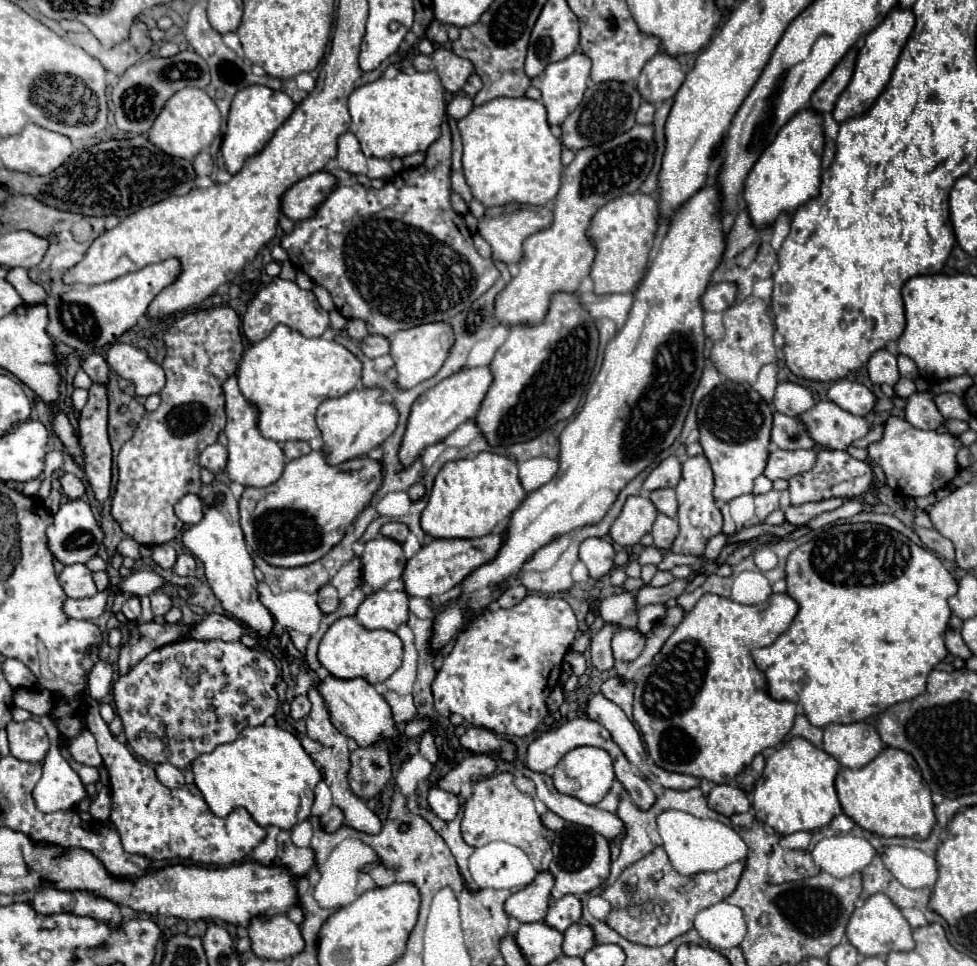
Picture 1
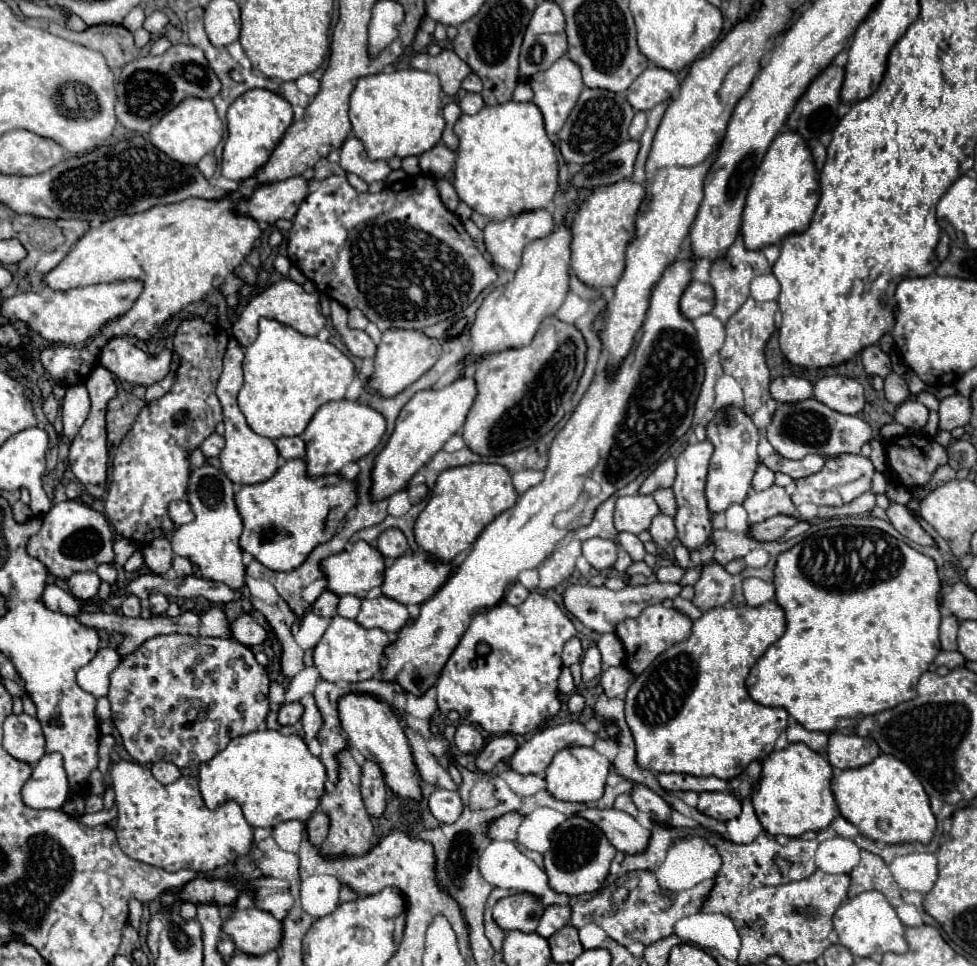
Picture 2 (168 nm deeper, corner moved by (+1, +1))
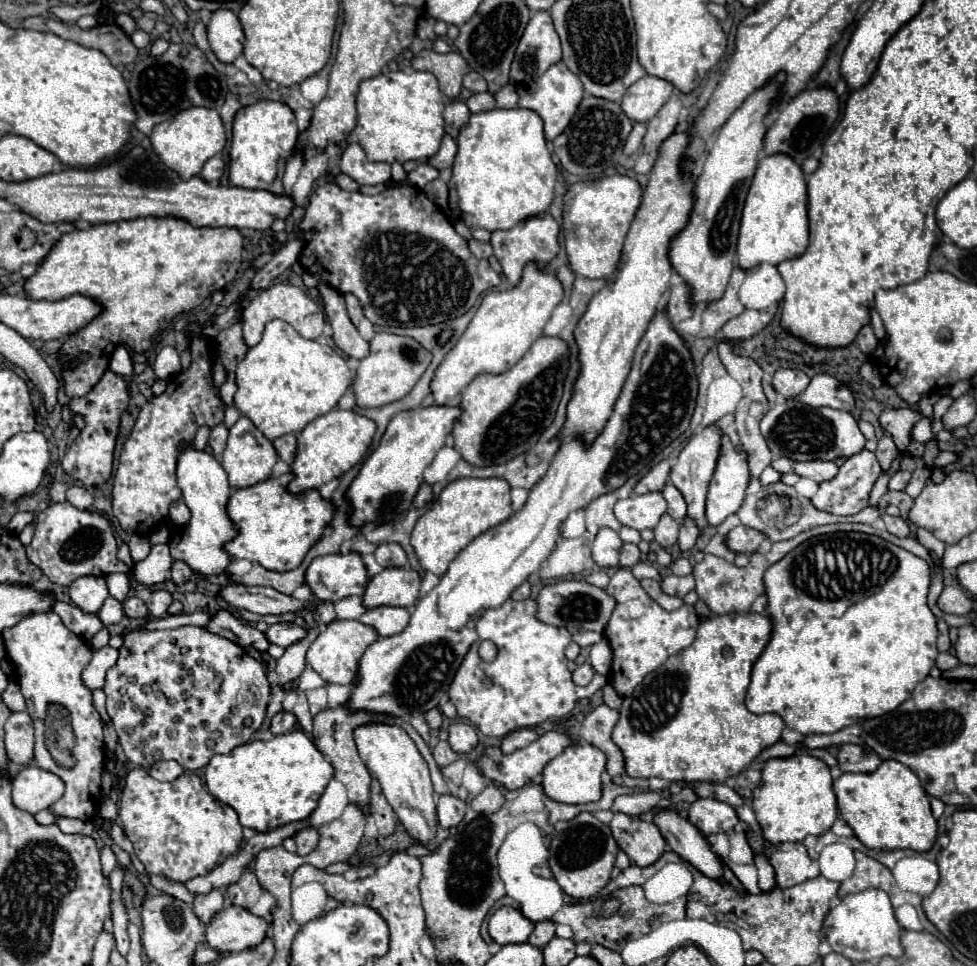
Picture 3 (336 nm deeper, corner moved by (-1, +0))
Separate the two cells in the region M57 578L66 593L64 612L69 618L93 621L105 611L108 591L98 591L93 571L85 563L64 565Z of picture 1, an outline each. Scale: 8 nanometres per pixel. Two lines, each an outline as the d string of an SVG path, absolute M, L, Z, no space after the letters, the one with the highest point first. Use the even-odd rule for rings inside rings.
M85 563L64 565L61 571L57 578L67 598L91 598L99 592L93 580L93 571Z
M105 590L97 592L91 598L67 598L63 606L64 612L72 619L93 621L105 611L108 596L109 592Z

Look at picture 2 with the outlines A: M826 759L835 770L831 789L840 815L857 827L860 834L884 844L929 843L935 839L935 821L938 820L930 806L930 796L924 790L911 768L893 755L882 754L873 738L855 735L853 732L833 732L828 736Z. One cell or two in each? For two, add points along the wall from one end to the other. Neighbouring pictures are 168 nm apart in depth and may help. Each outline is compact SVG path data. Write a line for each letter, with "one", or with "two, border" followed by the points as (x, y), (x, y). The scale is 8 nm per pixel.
A: two, border (881, 754), (862, 766), (835, 771)

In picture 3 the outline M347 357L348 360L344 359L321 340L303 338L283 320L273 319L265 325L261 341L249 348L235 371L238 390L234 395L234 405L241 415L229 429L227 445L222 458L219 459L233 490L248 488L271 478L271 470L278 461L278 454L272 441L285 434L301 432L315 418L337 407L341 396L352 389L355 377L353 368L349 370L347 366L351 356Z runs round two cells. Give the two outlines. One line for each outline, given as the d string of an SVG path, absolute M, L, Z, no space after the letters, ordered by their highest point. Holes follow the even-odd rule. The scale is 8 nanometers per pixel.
M273 319L265 325L261 341L249 348L245 358L237 365L235 376L238 390L234 395L234 405L268 440L301 432L315 418L334 410L341 396L352 389L355 374L353 368L349 370L347 366L351 356L347 357L348 360L344 359L321 340L303 338L288 322Z
M241 414L239 420L229 429L227 445L219 461L227 472L230 487L234 490L248 488L271 478L271 470L278 461L278 454L272 441L265 438L248 416Z

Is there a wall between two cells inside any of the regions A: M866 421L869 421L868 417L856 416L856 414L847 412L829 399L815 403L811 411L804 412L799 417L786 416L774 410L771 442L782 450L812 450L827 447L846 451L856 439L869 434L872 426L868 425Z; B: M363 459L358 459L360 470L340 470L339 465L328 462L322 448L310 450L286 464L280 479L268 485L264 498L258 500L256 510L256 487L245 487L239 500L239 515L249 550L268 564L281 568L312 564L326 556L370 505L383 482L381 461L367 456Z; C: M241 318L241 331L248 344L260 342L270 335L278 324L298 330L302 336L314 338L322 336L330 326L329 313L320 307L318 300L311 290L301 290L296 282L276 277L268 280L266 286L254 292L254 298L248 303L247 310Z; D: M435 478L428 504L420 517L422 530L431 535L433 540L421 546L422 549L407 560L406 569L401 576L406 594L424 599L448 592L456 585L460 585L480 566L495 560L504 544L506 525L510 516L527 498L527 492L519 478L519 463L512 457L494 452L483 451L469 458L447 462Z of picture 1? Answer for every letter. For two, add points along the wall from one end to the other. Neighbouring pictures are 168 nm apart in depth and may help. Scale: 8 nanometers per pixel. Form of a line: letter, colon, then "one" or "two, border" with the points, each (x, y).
A: two, border (798, 417), (808, 431), (818, 446)
B: one
C: one
D: two, border (505, 528), (479, 537), (437, 537), (433, 539)

